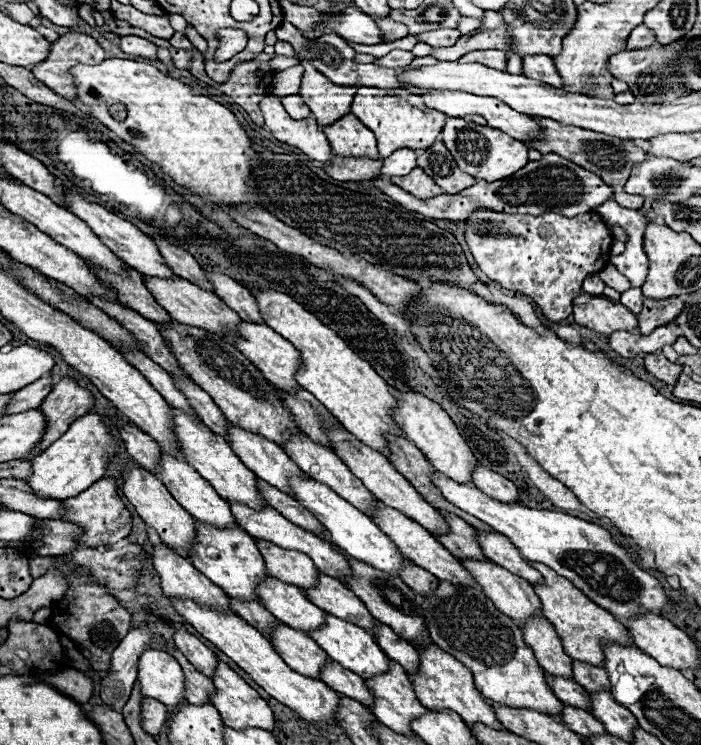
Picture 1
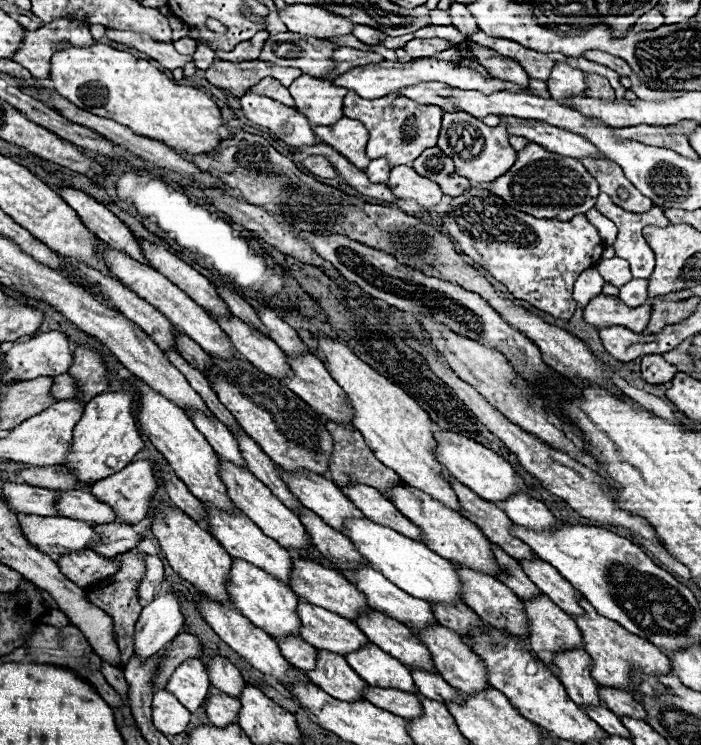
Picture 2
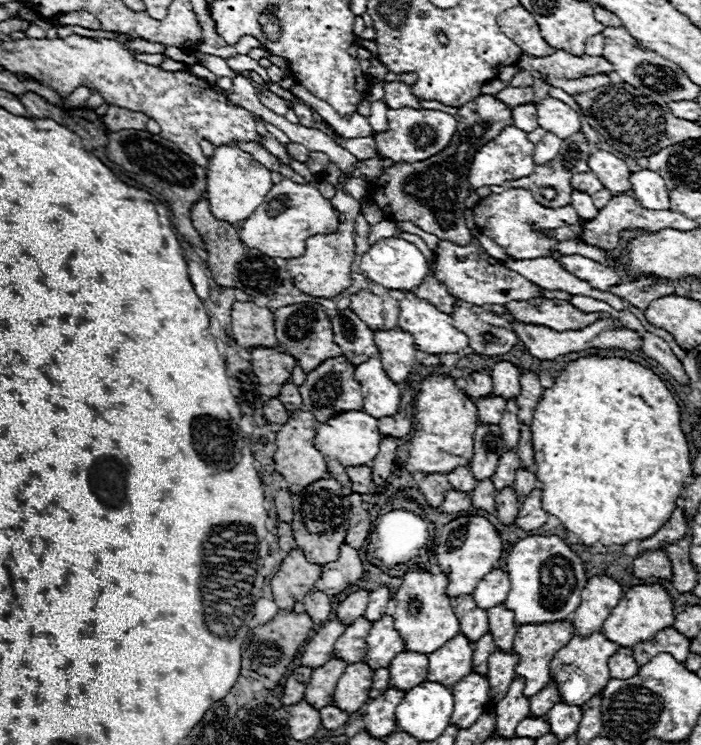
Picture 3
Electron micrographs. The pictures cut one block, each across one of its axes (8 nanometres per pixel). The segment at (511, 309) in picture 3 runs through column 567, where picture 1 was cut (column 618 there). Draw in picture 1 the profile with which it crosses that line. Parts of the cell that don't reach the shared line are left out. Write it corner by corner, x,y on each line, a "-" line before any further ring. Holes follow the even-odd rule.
582,294
574,300
574,320
598,334
612,334
616,330
636,330
636,314
628,312
620,302
612,302
604,296

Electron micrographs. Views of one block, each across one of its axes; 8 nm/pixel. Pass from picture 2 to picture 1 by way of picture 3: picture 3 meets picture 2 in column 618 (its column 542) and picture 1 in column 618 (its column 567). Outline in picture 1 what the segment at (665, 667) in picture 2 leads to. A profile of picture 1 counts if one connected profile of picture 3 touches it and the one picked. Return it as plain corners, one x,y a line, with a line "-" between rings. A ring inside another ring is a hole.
532,564
542,576
544,584
536,584
536,594
542,600
544,616
552,622
558,636
564,642
564,650
572,660
584,660
588,664
602,666
604,664
604,644
616,642
622,646
632,646
632,638
628,636
628,630
610,614
604,612
604,608
592,604
570,580
564,580
564,576
558,576
552,572
552,568
544,564

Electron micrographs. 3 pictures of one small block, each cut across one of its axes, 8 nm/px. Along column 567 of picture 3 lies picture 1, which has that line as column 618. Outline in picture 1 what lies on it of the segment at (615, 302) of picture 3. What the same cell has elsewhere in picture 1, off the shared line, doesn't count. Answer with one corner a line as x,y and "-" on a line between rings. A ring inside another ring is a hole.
608,264
604,270
600,270
598,276
602,278
602,282
604,282
606,286
610,286
610,288
614,288
614,290
618,290
618,292
626,292
626,290
630,288
626,276
622,276
612,264

